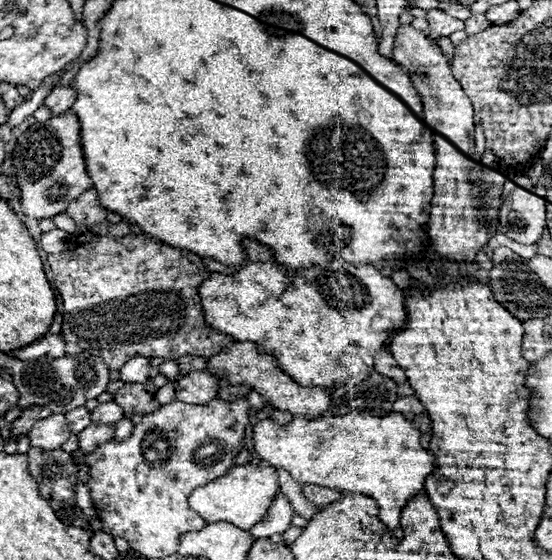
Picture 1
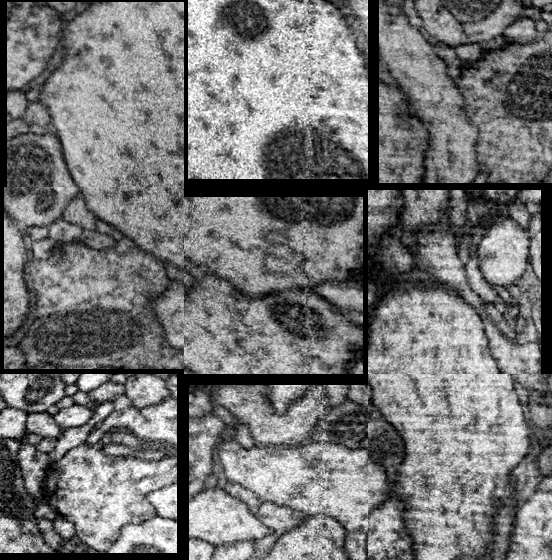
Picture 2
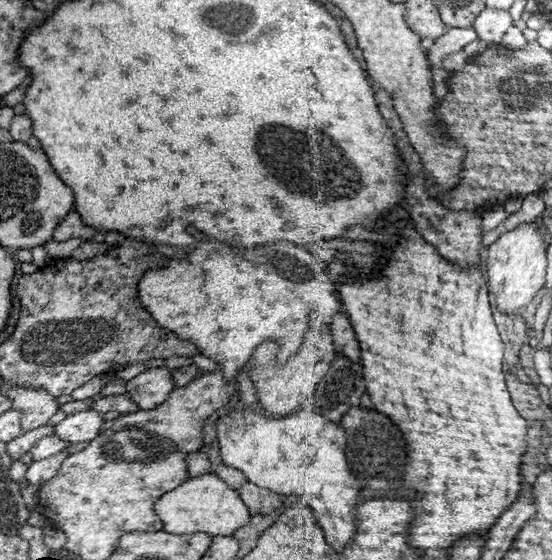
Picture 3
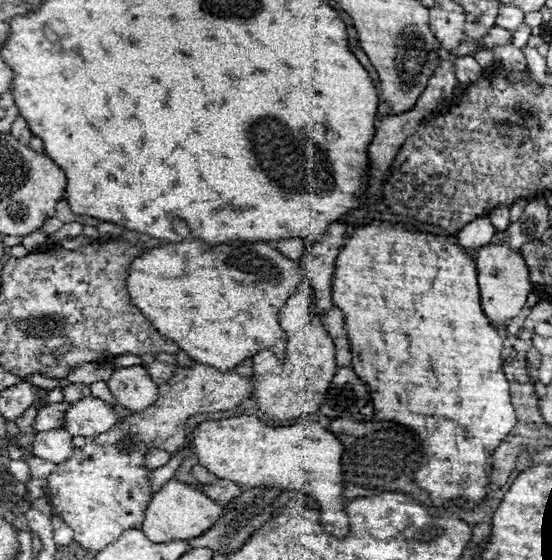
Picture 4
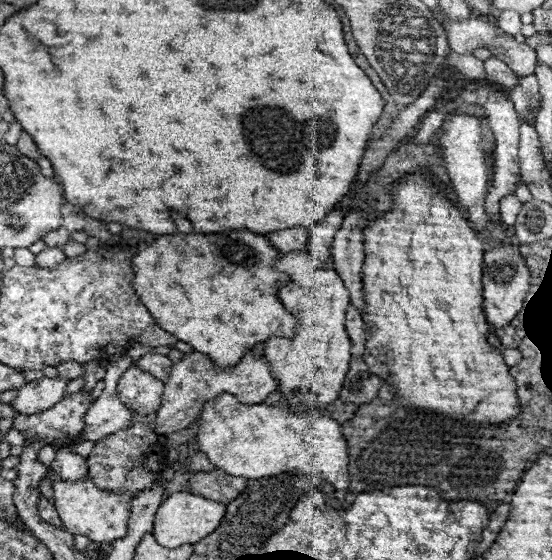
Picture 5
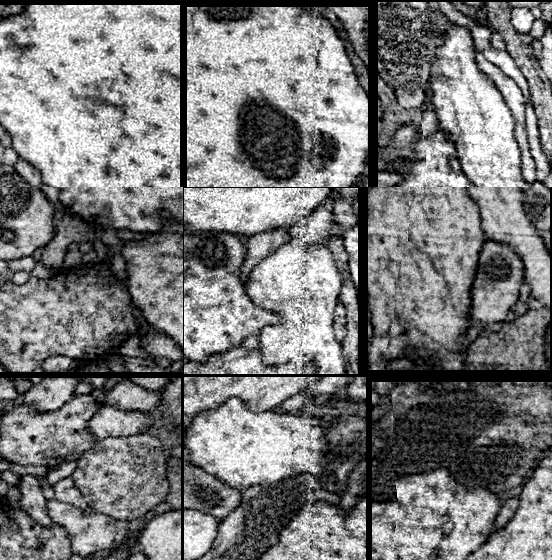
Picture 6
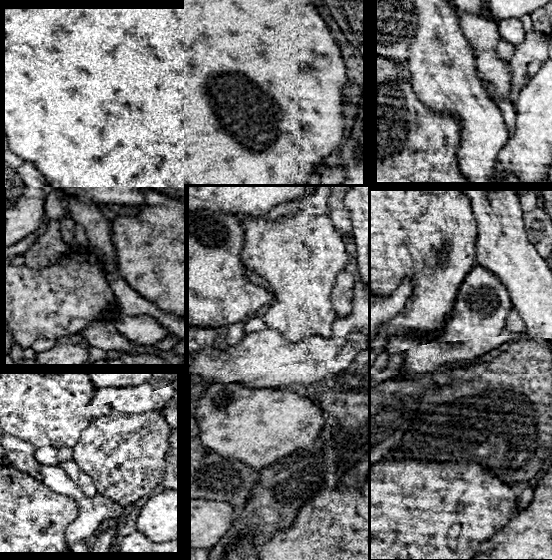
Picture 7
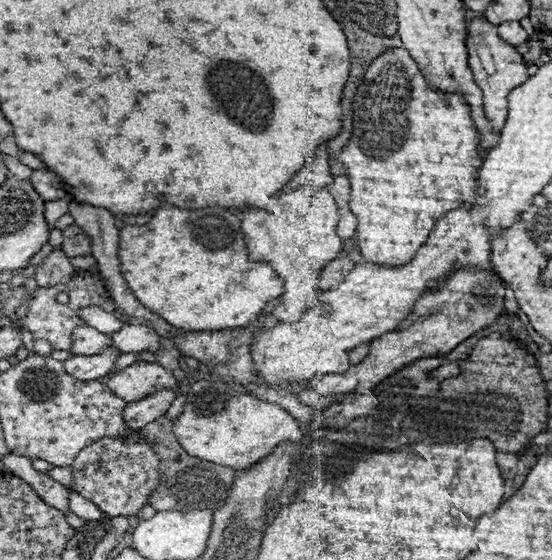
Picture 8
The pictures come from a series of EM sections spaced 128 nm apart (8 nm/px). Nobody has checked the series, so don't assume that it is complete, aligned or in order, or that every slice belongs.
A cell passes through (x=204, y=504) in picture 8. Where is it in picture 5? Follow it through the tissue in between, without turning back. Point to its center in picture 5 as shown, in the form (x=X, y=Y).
(x=218, y=486)

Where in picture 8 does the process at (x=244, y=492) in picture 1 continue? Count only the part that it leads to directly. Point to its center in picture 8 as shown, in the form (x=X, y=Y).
(x=173, y=535)

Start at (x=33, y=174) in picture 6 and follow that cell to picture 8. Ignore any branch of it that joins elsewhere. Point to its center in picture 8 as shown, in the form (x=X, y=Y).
(x=48, y=184)

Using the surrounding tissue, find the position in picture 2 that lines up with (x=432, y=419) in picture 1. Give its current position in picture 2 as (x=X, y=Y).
(x=401, y=443)

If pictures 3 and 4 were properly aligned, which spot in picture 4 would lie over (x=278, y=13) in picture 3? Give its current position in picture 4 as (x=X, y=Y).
(x=290, y=15)

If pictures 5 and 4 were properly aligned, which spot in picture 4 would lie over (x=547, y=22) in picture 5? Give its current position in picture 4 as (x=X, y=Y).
(x=549, y=30)

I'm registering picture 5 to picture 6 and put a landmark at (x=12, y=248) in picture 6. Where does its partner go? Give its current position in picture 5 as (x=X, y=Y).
(x=14, y=239)

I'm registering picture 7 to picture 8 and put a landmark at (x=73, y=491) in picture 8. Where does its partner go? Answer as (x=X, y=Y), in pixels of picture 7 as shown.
(x=70, y=475)

